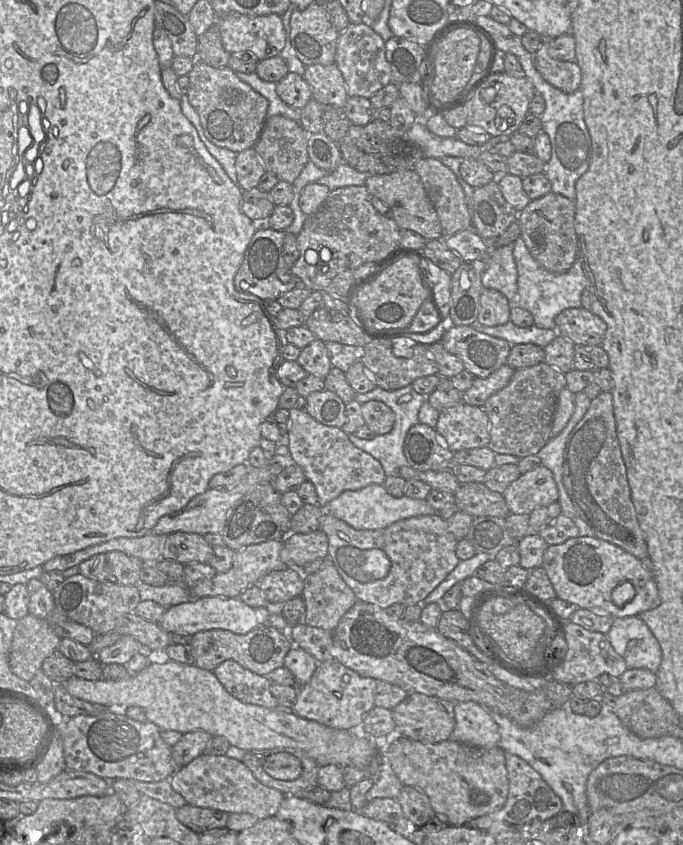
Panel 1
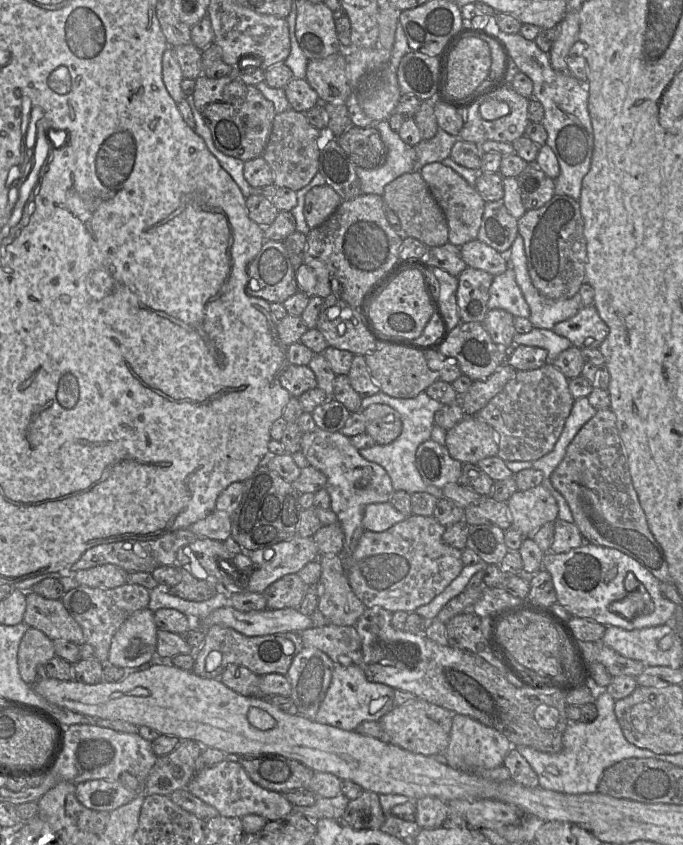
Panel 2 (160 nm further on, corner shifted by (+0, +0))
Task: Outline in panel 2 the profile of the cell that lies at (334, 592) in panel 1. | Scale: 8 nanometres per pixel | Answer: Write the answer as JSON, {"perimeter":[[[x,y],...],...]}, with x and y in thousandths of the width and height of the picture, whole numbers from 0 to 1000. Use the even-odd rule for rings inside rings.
{"perimeter":[[[496,657],[467,660],[470,683],[461,692],[466,702],[464,722],[490,741],[518,741],[536,718],[515,699]]]}

